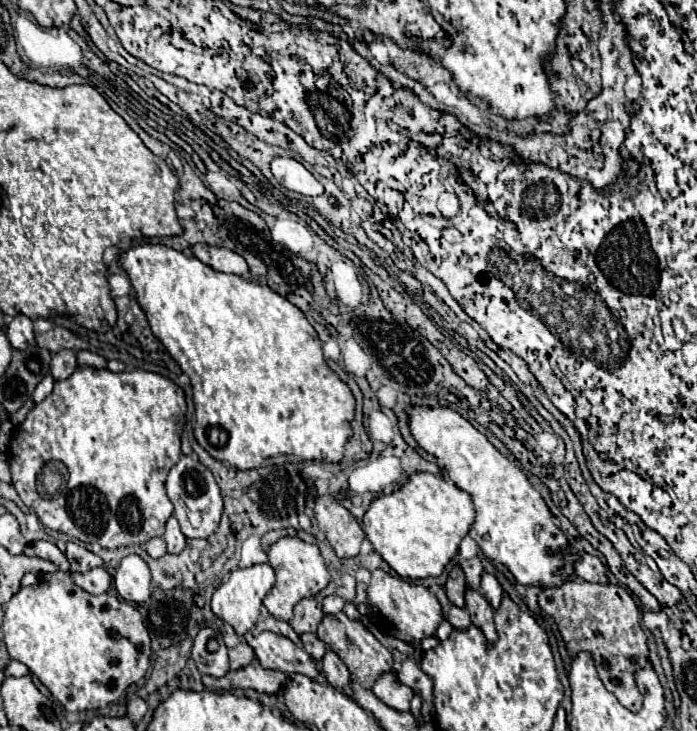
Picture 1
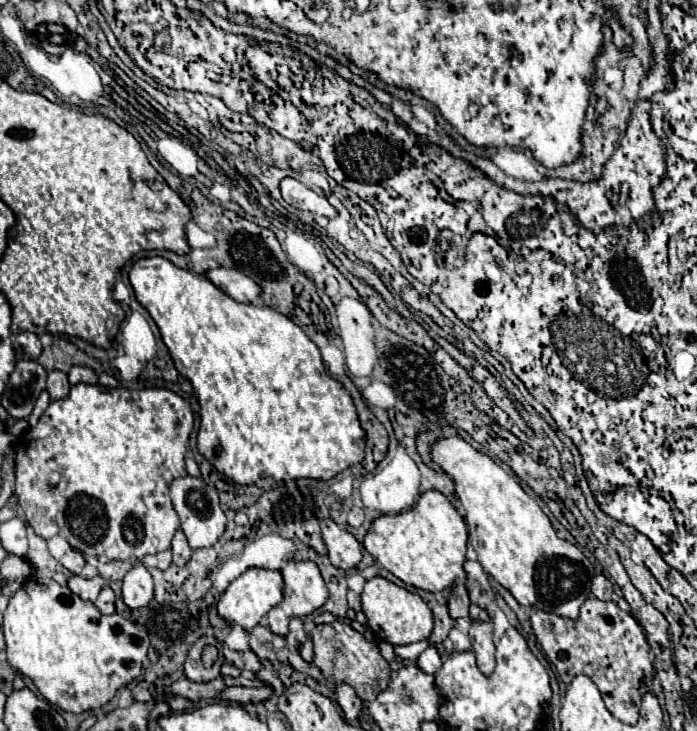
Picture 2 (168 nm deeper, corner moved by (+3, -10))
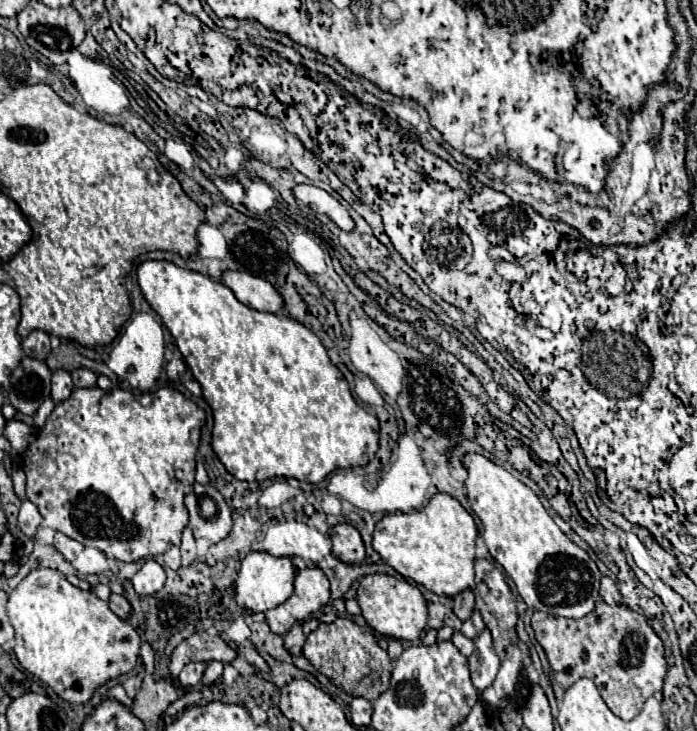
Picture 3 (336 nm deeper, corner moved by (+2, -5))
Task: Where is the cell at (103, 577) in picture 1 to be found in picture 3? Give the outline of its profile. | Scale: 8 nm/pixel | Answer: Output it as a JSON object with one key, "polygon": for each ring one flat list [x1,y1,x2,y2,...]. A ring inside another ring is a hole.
{"polygon":[[116,593,110,595,110,609,112,609,120,619,128,619,130,613,132,613,132,605,130,605,122,595,116,595]]}

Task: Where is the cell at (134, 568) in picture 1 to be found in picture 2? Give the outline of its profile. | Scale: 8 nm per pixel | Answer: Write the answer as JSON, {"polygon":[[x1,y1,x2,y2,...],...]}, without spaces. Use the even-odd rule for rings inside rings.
{"polygon":[[135,564,123,578,123,602,137,610,141,606,147,606,153,598,153,580,149,570,143,564]]}

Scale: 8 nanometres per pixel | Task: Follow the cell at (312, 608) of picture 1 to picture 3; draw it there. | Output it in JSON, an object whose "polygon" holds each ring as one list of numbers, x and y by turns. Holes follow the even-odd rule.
{"polygon":[[300,623,292,625,292,629,284,635,284,647,286,647,292,655,302,655,304,641,306,641,306,635,302,633,302,625,300,625]]}

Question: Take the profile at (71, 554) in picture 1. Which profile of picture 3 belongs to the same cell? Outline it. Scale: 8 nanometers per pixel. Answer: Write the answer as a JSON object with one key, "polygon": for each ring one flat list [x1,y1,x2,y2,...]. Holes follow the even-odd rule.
{"polygon":[[56,531,56,535,54,535,54,547,66,557,66,561,74,561,76,559,76,555,84,549,84,545,82,543,78,543,76,539,70,539,70,537,66,537,64,533,60,533,60,531]]}

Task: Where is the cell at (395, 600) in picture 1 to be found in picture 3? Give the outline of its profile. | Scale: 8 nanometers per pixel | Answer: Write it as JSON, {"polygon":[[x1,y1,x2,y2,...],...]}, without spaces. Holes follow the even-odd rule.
{"polygon":[[380,573,366,575,360,581,356,601,368,625,382,635,396,637,400,641,416,641,426,629,426,621,428,621,426,599,422,597,420,589,406,579,396,579,396,577,380,575]]}

